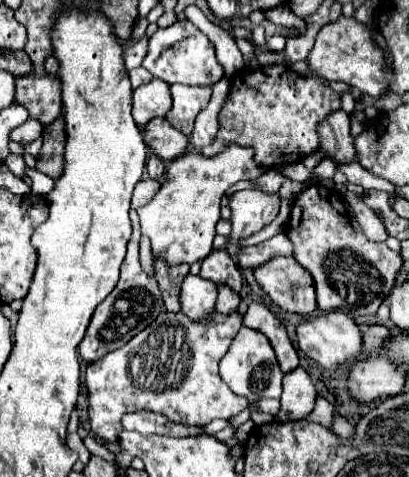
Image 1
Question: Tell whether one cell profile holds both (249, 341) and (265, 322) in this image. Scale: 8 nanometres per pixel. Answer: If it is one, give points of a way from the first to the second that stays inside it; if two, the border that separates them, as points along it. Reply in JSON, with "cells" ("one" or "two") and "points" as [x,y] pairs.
{"cells":"two","points":[[244,325],[247,328],[252,328],[254,331],[262,332],[262,335],[269,339],[271,346],[273,346],[274,355],[277,355],[280,367]]}

